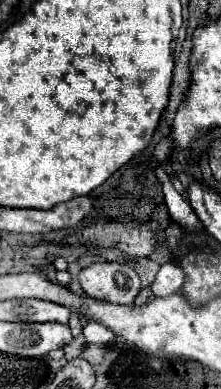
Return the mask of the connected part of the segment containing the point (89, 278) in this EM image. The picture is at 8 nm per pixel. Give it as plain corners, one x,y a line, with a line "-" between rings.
94,263
82,269
78,279
90,297
116,305
132,305
140,291
140,277
122,263

